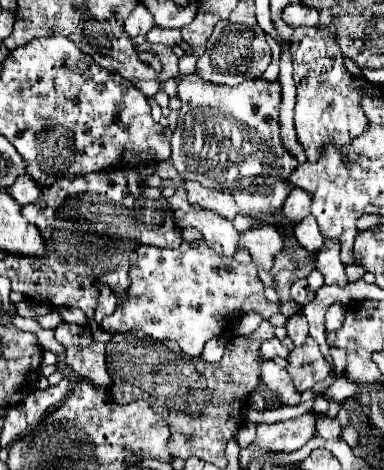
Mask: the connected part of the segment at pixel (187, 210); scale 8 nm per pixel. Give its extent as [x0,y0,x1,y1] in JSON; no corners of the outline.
[169,185,239,256]

